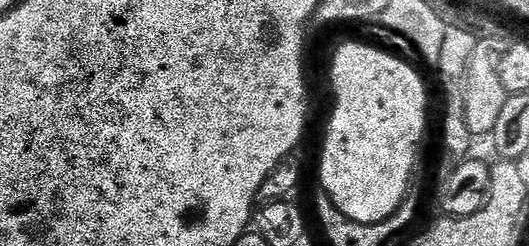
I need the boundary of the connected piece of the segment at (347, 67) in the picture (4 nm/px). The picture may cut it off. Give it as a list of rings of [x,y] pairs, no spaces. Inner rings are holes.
[[[344,42],[336,50],[332,58],[332,90],[336,93],[336,107],[332,110],[332,119],[328,122],[328,131],[324,134],[324,151],[320,154],[320,182],[323,193],[332,197],[332,203],[339,208],[343,214],[350,216],[350,220],[358,220],[362,224],[374,224],[381,222],[404,203],[408,194],[408,188],[413,181],[412,169],[416,166],[416,153],[420,150],[420,141],[424,138],[424,129],[428,126],[428,90],[420,79],[420,74],[408,62],[379,50],[376,46],[367,46],[364,42]]]

